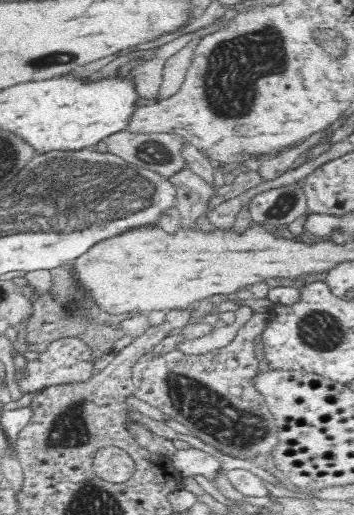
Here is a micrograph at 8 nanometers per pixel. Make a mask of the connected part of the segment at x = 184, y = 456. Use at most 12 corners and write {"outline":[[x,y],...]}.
{"outline":[[195,447],[171,458],[183,477],[212,484],[224,470],[216,457]]}

